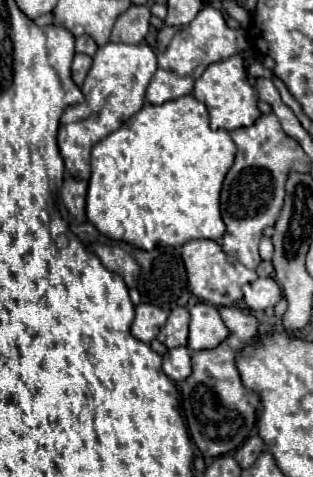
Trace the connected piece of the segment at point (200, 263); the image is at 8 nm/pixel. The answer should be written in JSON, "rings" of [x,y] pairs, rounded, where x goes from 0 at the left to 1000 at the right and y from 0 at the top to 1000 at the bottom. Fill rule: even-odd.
{"rings":[[[671,501],[601,505],[581,518],[581,543],[588,543],[588,556],[594,556],[607,610],[633,627],[645,627],[671,639],[748,639],[754,631],[773,627],[773,597],[824,585],[818,568],[786,564],[760,543],[716,530],[709,518],[690,505],[671,505]]]}

